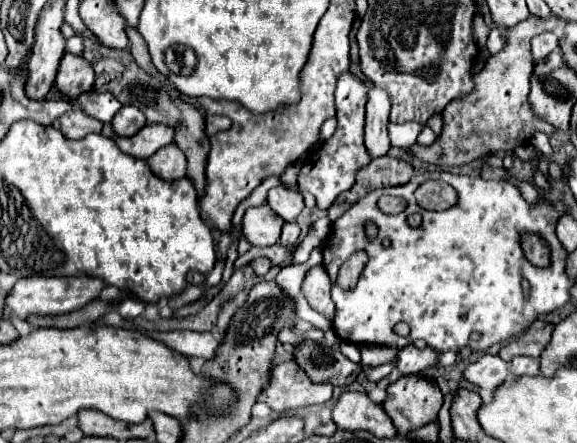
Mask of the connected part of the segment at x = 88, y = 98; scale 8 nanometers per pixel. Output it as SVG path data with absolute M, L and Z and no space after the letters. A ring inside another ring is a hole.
M95 89L91 93L83 93L81 97L69 99L69 101L79 103L87 115L97 117L103 123L109 123L113 119L113 115L121 109L121 103L111 93L101 93Z

